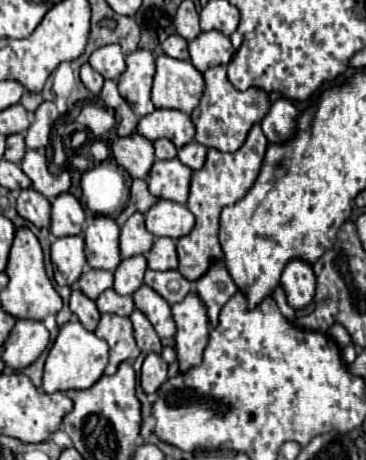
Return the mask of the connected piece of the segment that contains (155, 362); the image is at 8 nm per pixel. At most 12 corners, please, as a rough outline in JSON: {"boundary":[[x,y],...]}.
{"boundary":[[158,353],[146,355],[140,375],[148,395],[166,381],[168,365]]}

